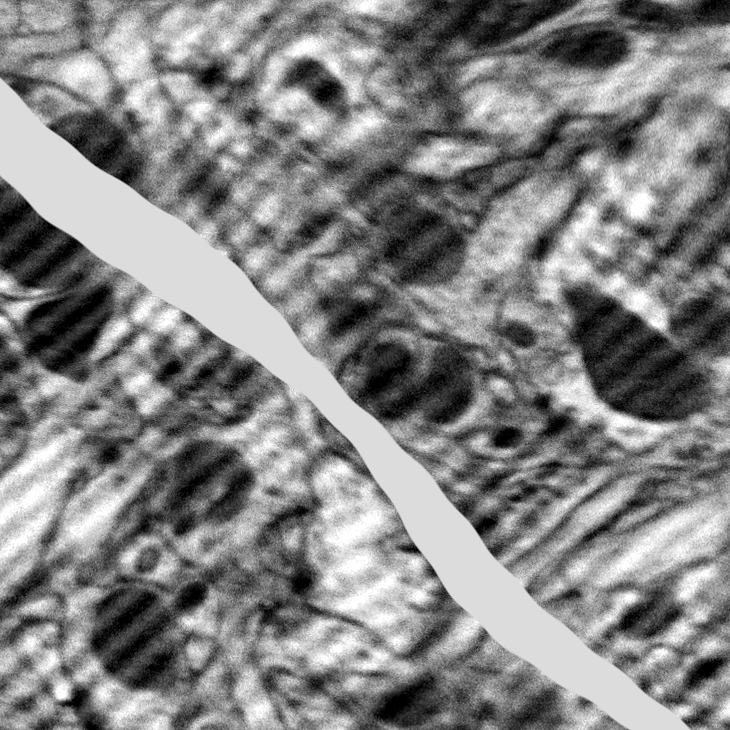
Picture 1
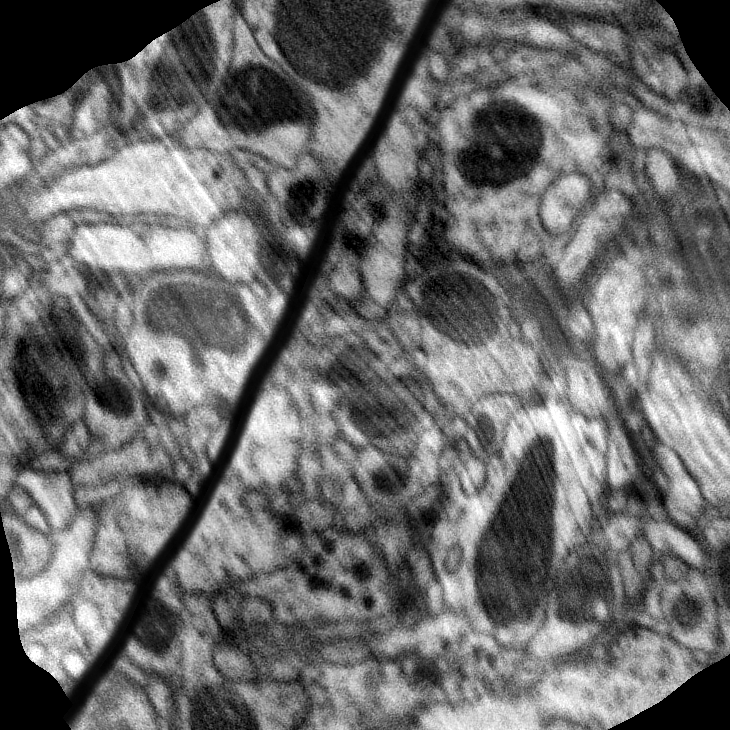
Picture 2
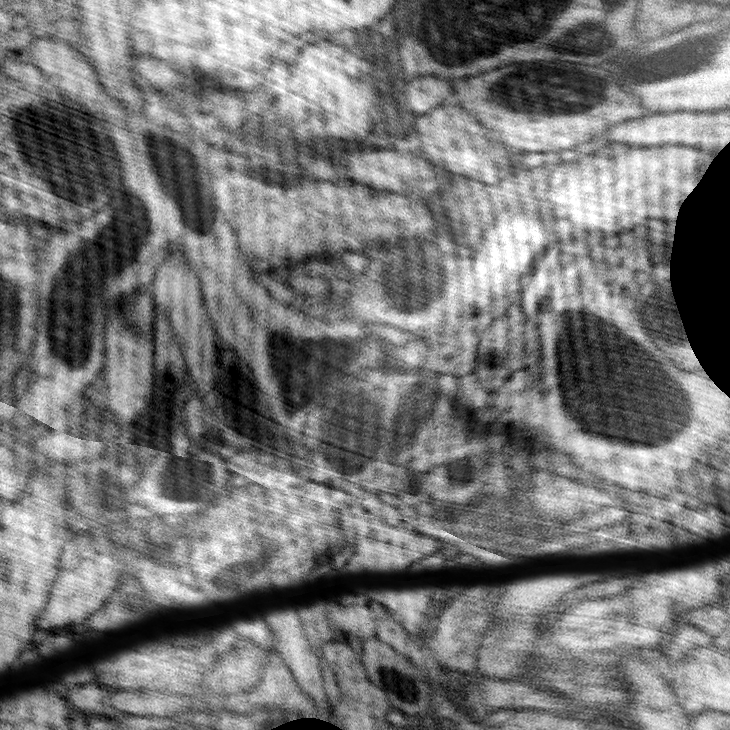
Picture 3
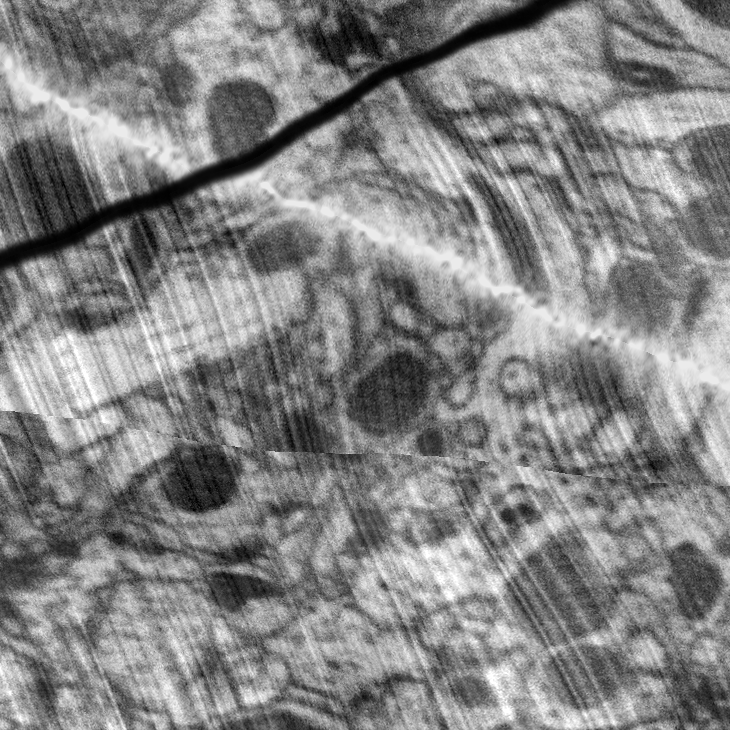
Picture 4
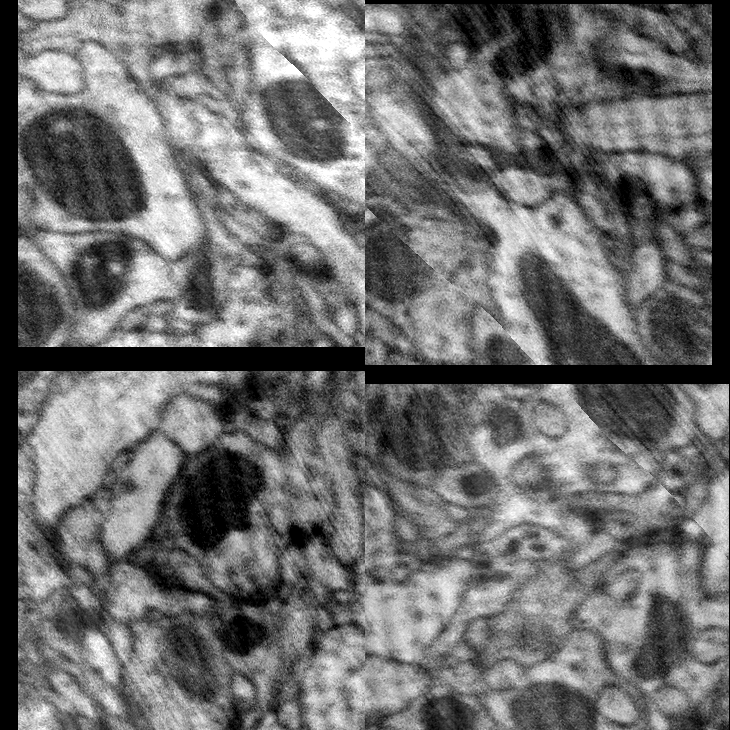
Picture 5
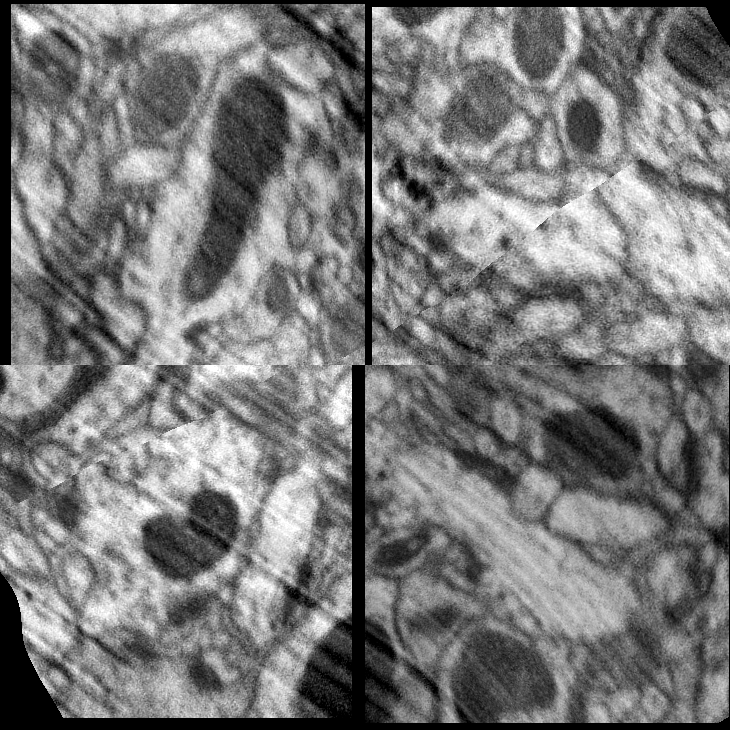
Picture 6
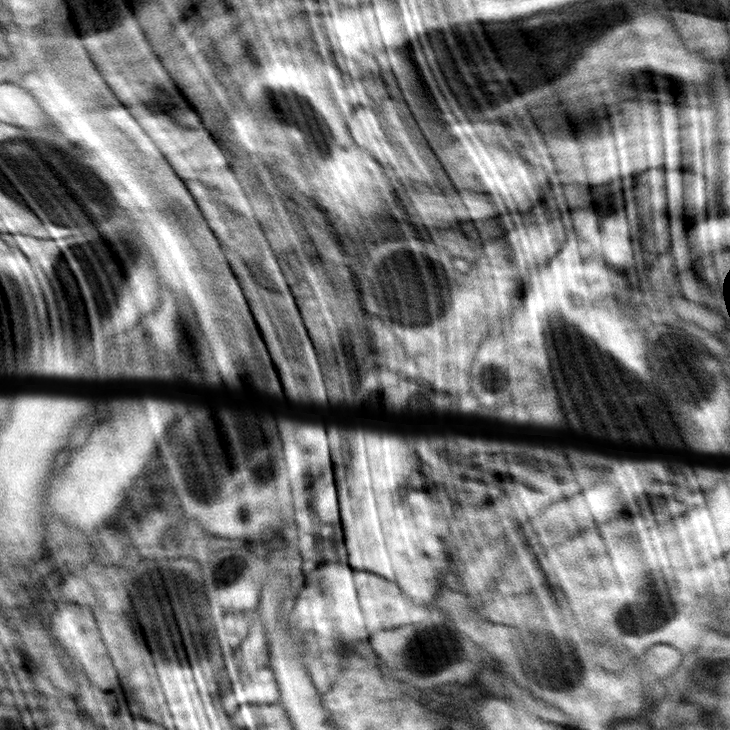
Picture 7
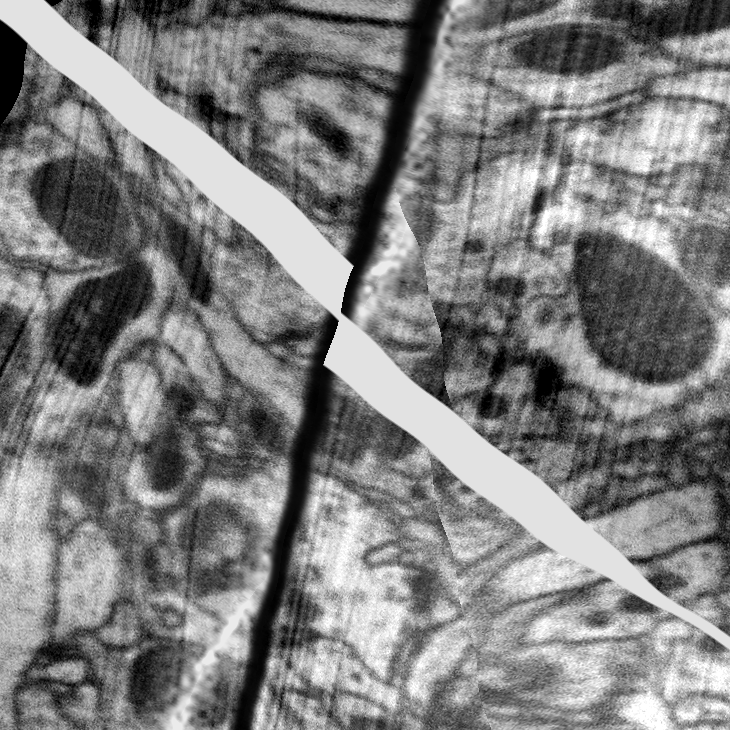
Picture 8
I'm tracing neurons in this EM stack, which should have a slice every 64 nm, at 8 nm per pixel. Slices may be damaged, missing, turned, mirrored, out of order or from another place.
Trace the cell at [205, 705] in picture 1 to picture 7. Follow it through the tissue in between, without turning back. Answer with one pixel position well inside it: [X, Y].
[285, 567]

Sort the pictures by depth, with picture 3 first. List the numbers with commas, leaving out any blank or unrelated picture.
3, 8, 1, 7, 2, 5, 6, 4

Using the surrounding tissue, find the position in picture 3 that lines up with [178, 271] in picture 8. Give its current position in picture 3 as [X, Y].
[174, 201]

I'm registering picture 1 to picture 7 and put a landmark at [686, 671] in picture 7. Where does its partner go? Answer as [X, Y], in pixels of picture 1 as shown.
[685, 672]

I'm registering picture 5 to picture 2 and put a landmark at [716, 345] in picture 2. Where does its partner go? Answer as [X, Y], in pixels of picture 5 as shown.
[562, 59]

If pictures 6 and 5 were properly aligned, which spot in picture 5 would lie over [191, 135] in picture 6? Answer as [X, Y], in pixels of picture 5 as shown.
[633, 333]

